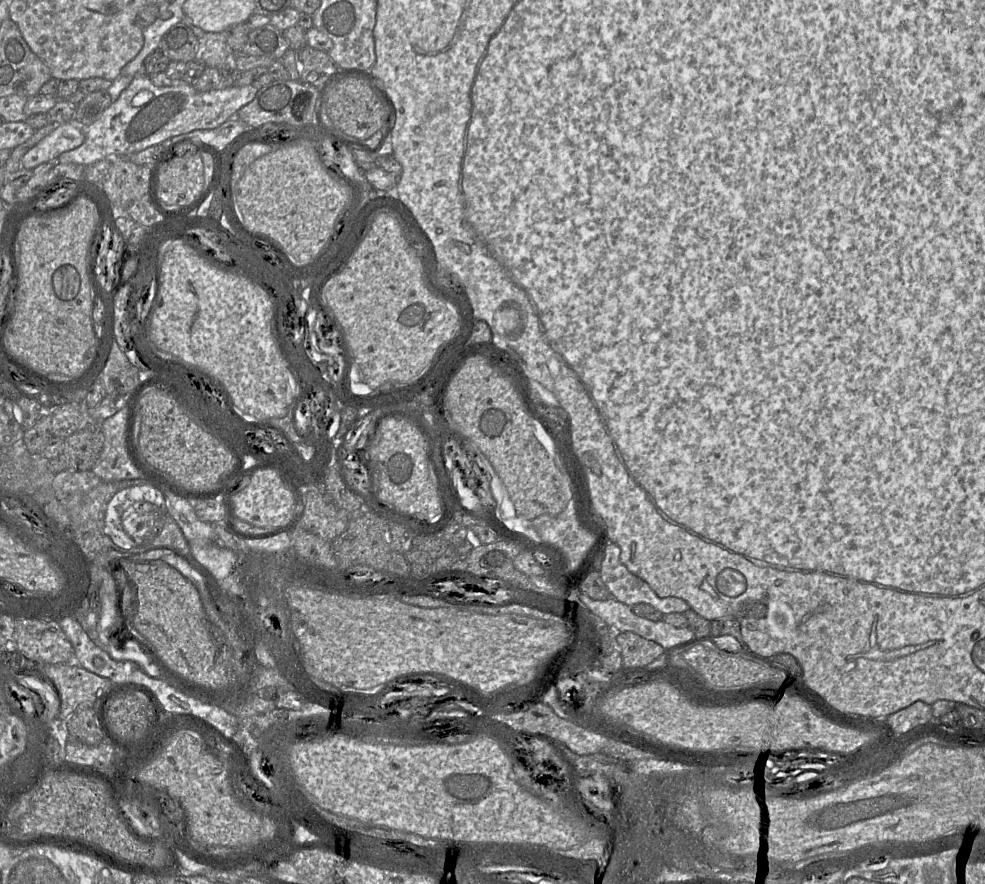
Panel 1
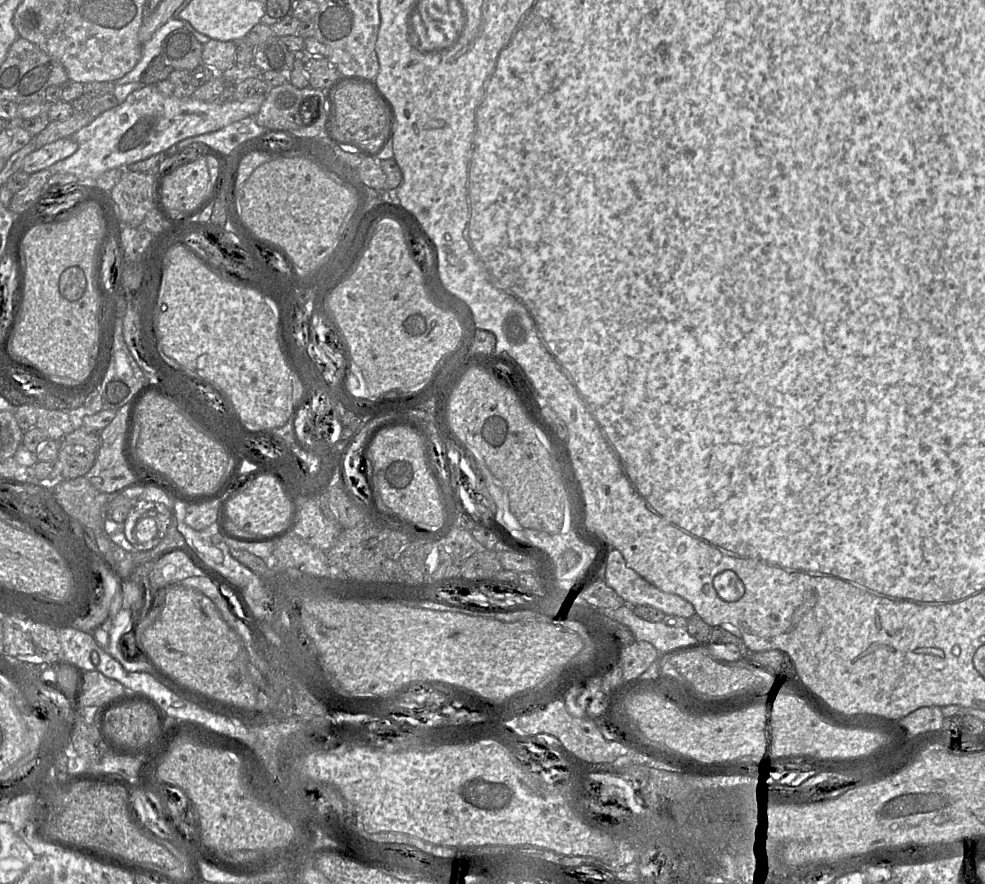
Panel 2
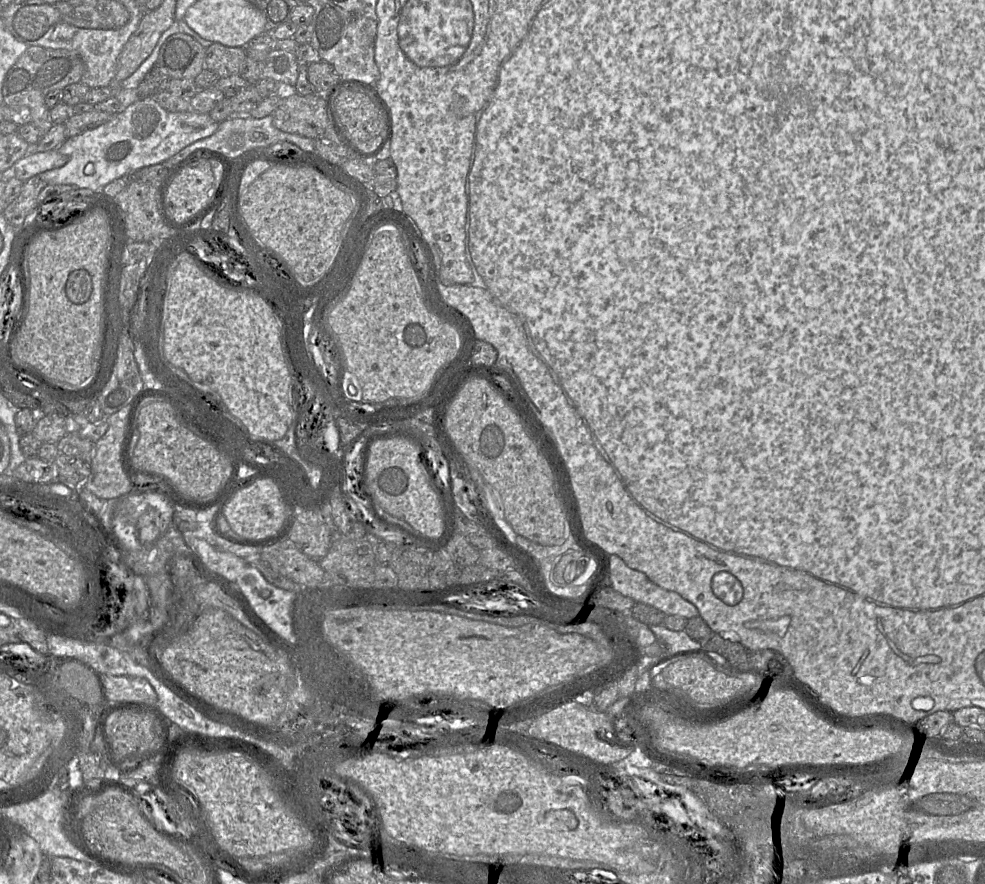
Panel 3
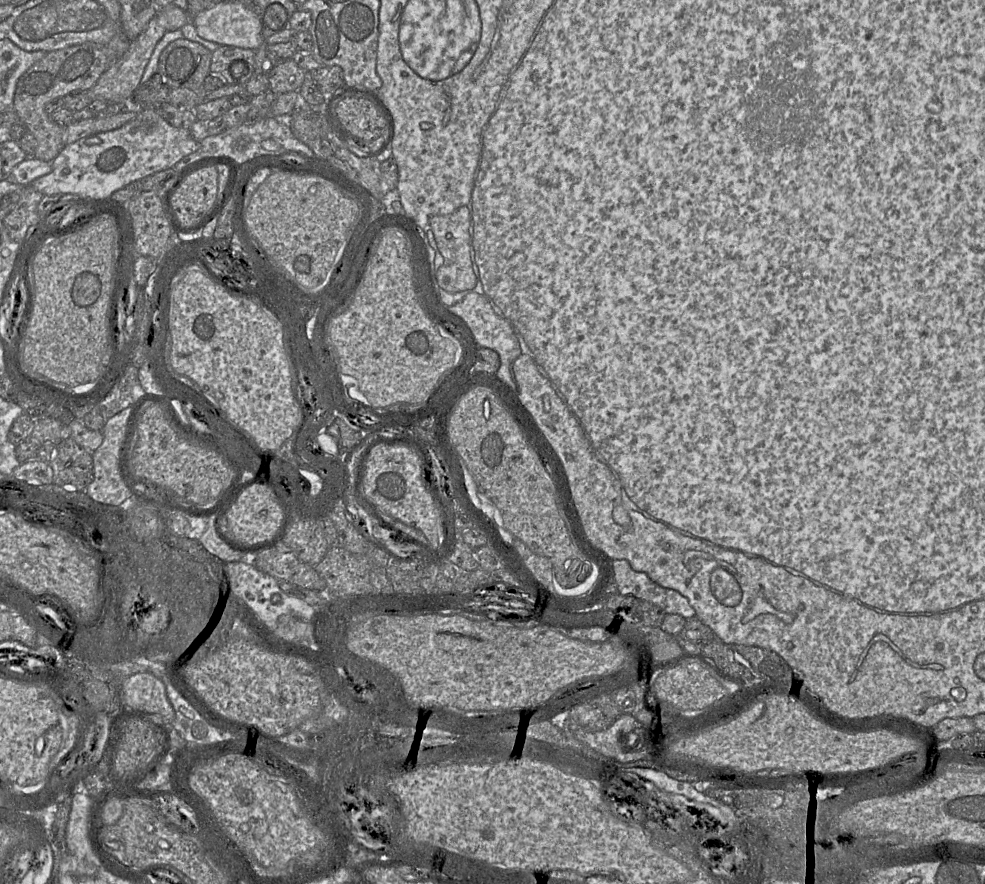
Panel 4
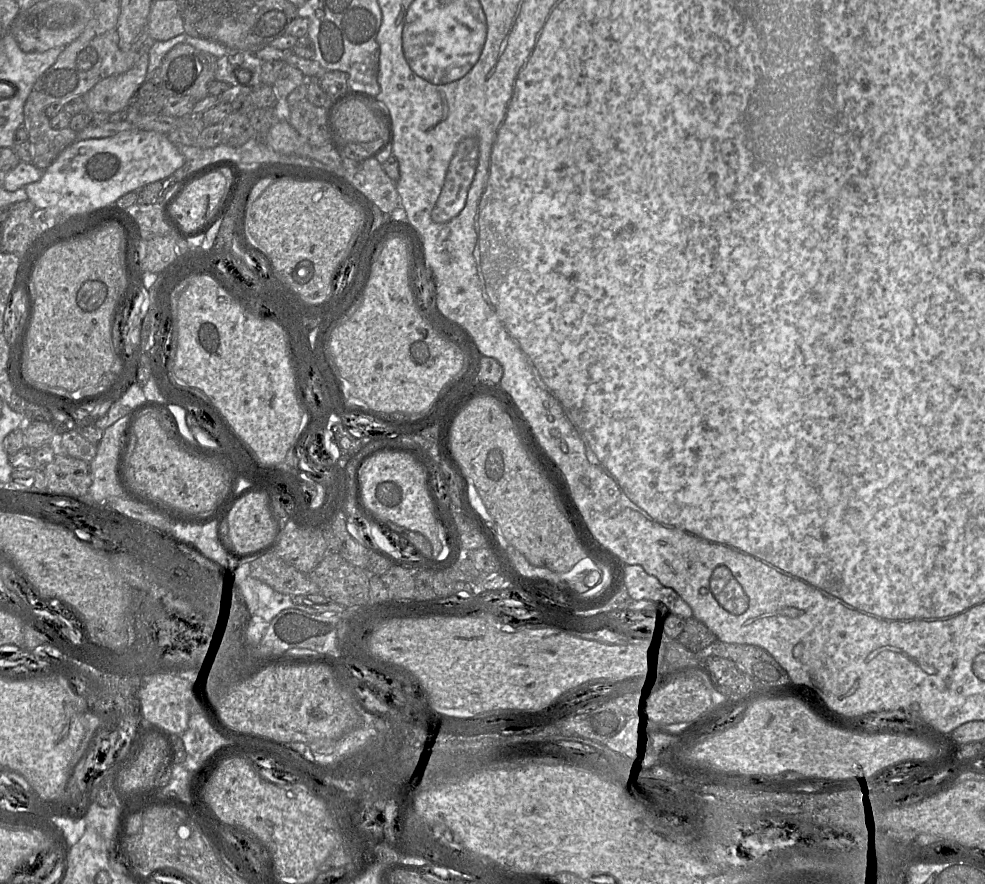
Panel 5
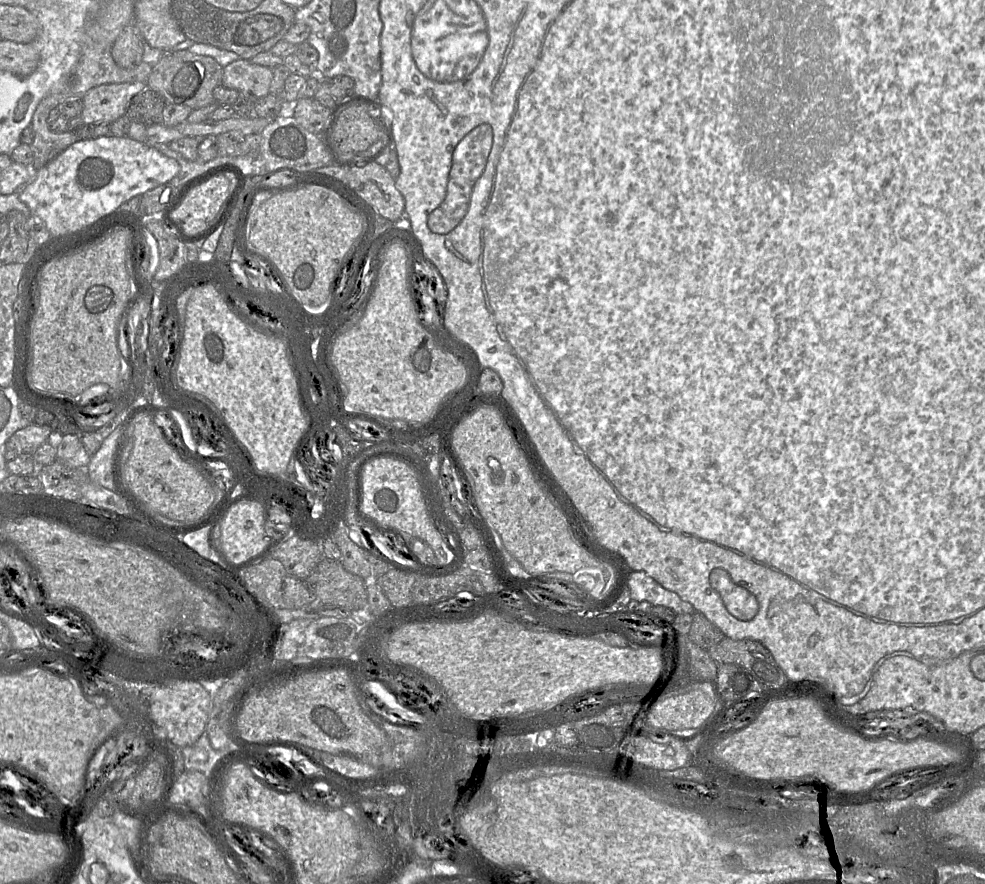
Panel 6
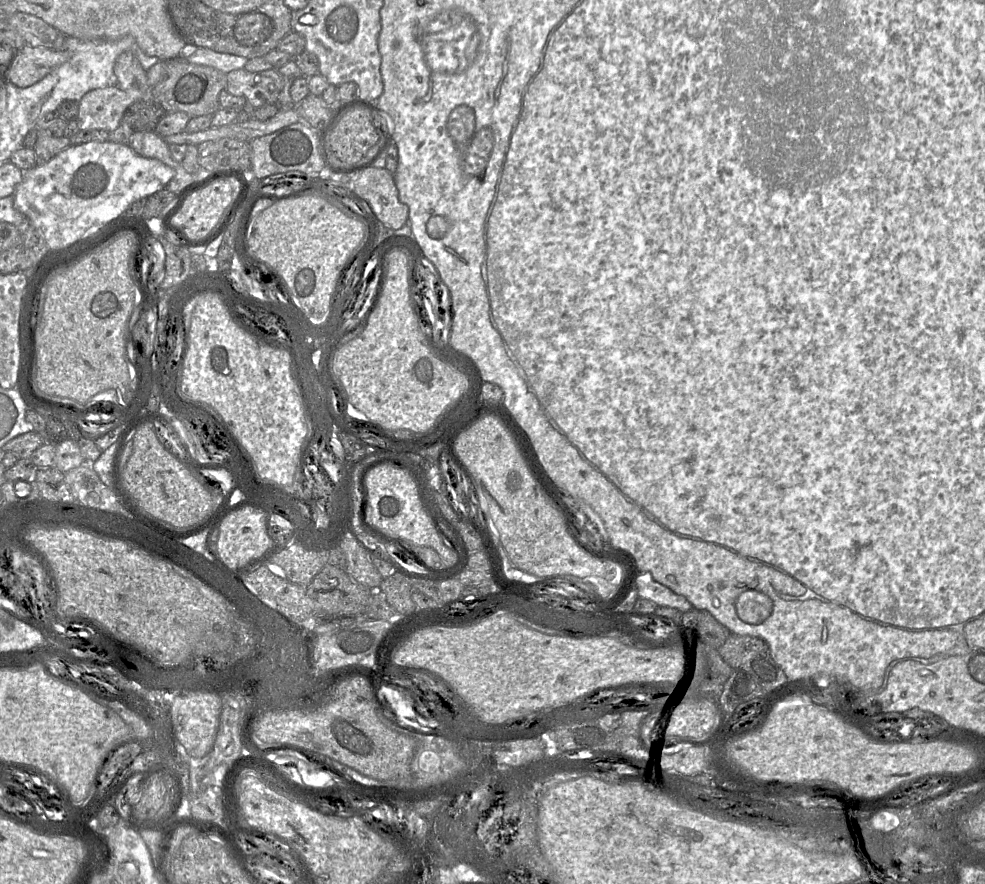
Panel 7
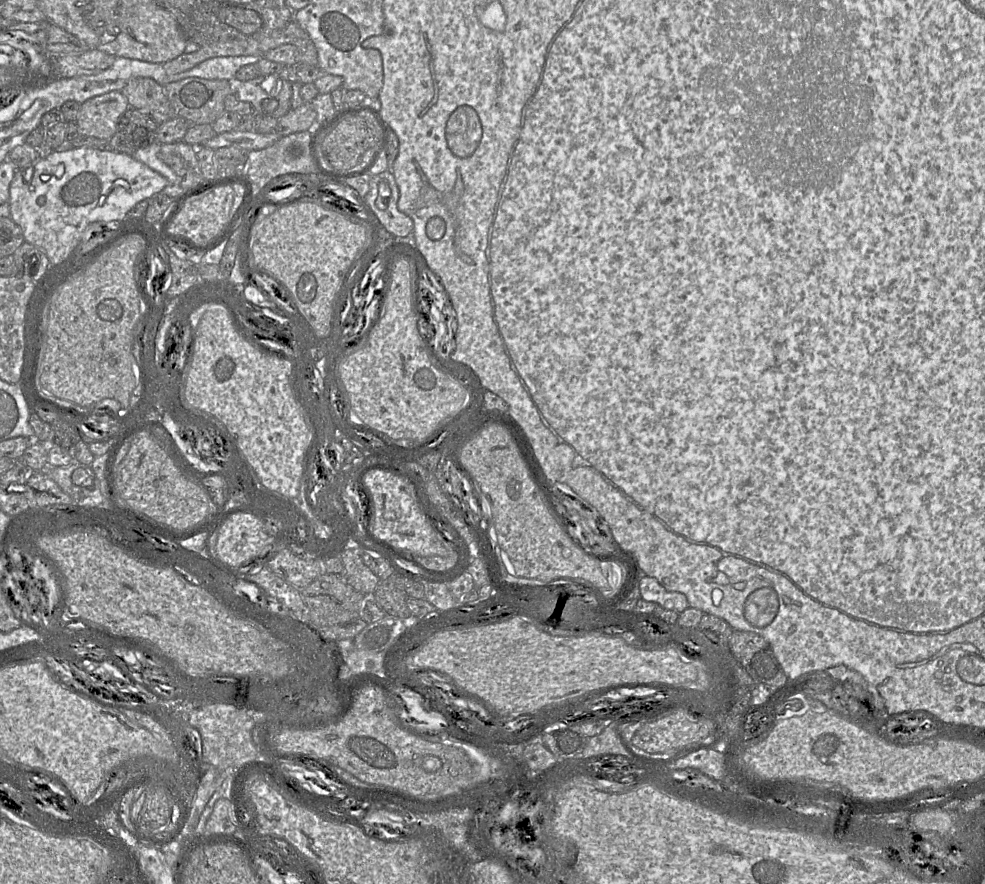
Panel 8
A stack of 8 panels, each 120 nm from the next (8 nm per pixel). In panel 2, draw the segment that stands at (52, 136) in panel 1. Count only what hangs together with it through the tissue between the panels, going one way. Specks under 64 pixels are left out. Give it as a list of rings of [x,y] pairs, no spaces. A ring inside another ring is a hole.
[[[70,137],[61,138],[29,153],[22,161],[20,169],[27,174],[48,169],[57,161],[63,160],[78,149],[78,144]]]

